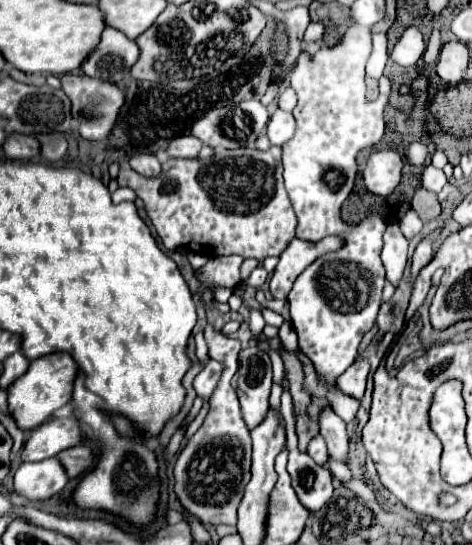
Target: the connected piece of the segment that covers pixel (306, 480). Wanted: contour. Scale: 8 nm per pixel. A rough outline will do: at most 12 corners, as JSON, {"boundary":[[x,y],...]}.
{"boundary":[[302,451],[290,453],[288,473],[310,513],[332,497],[332,473]]}

